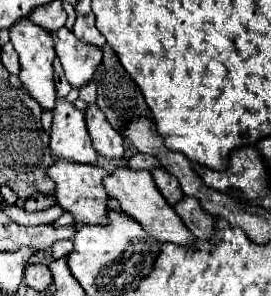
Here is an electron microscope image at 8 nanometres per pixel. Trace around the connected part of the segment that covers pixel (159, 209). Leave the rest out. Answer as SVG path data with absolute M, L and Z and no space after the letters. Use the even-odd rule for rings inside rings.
M117 167L103 179L103 187L111 197L115 197L121 203L121 209L125 209L125 213L135 217L143 225L143 229L147 229L147 233L151 233L155 239L171 241L177 245L193 243L191 231L183 225L183 221L179 221L179 215L173 211L173 207L159 193L149 171L143 171L143 169L133 171L129 167Z

